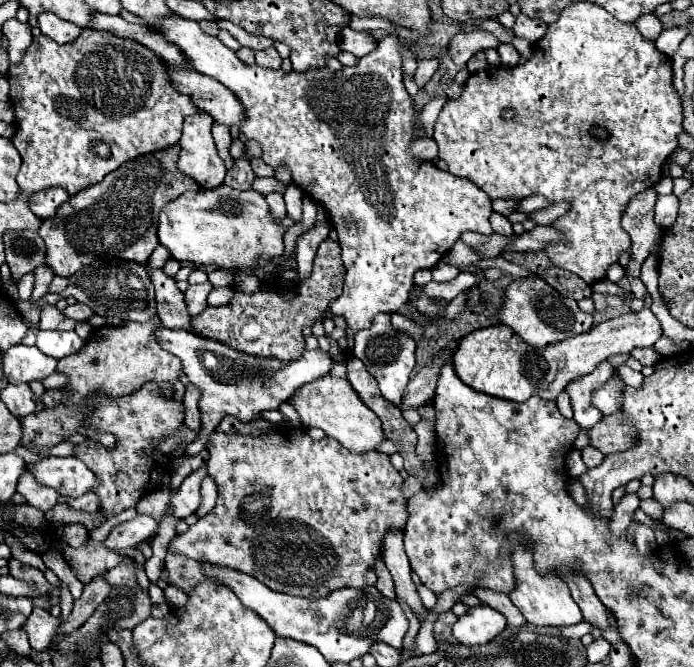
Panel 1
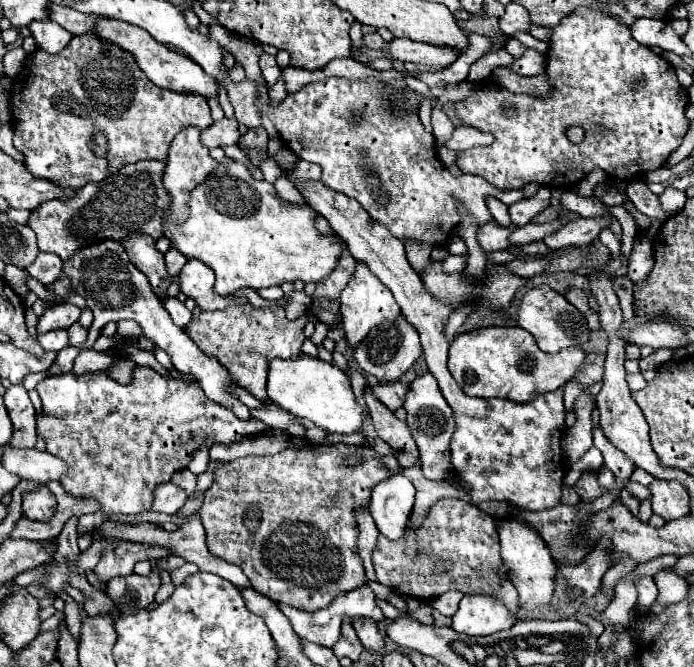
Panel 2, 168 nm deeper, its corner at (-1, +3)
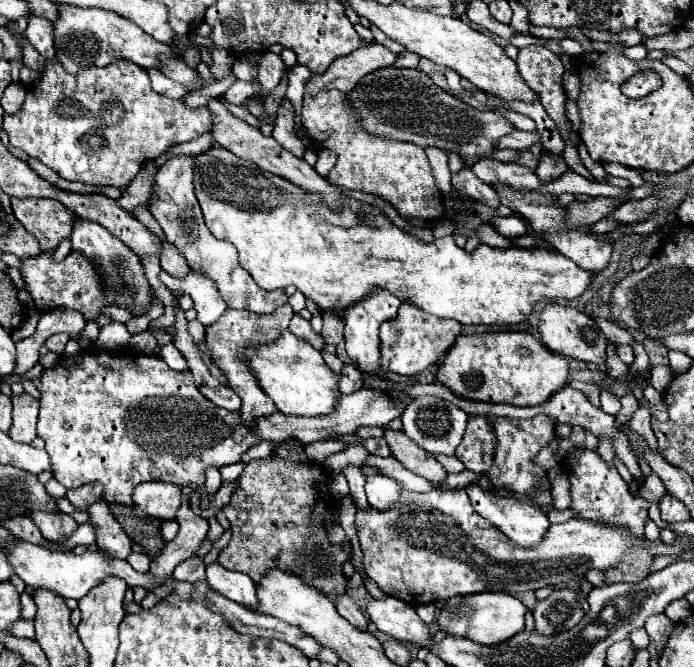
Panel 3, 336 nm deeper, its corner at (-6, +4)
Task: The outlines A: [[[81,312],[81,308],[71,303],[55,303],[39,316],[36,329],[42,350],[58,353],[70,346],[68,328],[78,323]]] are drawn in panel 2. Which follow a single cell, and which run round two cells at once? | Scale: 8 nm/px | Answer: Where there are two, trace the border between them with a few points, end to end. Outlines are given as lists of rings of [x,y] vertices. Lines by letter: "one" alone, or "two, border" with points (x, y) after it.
A: two, border (67, 329), (49, 329), (38, 333)

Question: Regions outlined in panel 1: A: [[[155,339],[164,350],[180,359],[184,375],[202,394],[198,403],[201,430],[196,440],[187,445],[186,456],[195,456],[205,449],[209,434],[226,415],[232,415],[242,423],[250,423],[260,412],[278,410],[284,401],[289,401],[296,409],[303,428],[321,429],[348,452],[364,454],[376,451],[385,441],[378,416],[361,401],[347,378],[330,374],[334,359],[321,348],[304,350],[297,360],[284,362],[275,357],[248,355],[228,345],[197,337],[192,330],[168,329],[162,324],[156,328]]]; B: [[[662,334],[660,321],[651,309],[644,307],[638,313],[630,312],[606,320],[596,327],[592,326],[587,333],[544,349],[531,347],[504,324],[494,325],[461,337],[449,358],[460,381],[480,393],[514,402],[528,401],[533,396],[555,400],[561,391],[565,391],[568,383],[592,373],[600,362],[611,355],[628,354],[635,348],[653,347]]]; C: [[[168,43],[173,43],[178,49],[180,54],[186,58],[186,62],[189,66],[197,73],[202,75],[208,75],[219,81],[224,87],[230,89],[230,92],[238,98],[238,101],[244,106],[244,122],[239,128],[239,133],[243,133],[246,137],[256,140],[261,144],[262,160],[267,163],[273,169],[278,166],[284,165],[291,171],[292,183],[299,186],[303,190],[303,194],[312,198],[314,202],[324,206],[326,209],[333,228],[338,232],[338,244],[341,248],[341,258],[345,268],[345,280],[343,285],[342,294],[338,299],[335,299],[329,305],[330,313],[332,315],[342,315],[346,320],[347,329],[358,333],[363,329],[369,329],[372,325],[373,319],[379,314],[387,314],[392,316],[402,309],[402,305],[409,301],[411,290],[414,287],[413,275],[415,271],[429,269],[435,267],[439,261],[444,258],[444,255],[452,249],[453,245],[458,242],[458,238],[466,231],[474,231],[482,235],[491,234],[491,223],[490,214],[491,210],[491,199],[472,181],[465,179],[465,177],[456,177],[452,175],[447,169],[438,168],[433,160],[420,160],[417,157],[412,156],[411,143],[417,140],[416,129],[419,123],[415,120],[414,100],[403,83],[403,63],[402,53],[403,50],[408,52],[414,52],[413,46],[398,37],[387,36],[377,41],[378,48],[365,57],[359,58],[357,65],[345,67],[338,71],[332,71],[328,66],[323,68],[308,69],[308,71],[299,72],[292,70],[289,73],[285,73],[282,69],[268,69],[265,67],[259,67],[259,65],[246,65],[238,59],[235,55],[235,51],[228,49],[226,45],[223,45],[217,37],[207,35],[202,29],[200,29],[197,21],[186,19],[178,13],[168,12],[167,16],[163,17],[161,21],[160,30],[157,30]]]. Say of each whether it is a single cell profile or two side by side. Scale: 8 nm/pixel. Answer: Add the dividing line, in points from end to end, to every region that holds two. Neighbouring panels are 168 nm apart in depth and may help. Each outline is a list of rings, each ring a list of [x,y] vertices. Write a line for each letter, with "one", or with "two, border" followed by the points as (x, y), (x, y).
A: two, border (329, 374), (327, 373), (302, 384), (289, 397), (289, 400)
B: one
C: one

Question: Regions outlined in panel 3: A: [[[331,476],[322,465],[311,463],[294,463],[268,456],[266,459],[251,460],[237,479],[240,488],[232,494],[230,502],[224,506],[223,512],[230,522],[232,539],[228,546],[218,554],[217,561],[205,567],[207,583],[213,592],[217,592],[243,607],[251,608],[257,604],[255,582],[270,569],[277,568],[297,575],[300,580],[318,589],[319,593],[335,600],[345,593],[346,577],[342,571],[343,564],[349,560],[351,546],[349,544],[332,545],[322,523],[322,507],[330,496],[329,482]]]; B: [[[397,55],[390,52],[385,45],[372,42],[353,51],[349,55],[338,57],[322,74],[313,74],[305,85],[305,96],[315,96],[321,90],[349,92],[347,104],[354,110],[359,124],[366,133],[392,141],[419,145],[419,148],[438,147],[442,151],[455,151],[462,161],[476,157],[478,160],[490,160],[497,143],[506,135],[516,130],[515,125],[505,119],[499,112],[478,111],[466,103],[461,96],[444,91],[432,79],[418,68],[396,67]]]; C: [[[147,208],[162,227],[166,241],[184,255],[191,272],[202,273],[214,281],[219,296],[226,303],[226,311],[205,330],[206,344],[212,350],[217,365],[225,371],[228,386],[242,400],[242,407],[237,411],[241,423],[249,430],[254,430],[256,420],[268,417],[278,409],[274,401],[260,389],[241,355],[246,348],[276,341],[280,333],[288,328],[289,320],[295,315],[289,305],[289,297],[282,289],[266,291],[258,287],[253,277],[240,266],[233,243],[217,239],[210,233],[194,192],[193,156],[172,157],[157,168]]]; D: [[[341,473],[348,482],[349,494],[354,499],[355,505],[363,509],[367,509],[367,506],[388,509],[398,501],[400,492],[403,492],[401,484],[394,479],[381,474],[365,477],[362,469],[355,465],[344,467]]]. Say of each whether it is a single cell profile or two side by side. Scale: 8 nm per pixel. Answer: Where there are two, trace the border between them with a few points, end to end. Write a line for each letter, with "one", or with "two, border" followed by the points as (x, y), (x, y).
A: two, border (217, 559), (227, 568), (244, 572), (255, 581)
B: two, border (394, 64), (387, 64), (368, 72), (348, 91)
C: two, border (288, 303), (286, 302), (265, 314), (255, 313), (247, 309), (227, 308)
D: two, border (366, 477), (364, 492), (369, 505)

